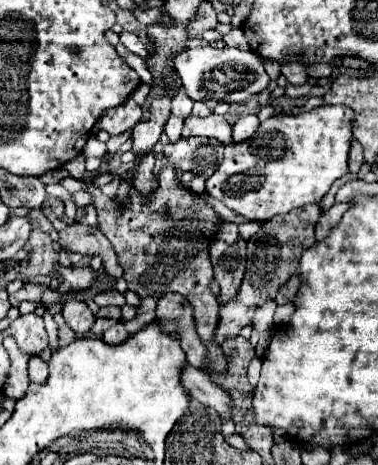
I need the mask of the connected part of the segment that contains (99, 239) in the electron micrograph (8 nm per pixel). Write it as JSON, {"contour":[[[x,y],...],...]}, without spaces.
{"contour":[[[81,223],[67,225],[61,231],[61,247],[81,255],[99,255],[103,259],[105,273],[109,273],[113,279],[123,277],[123,267],[119,267],[119,261],[111,243],[105,239],[105,235],[99,229],[93,229]]]}

